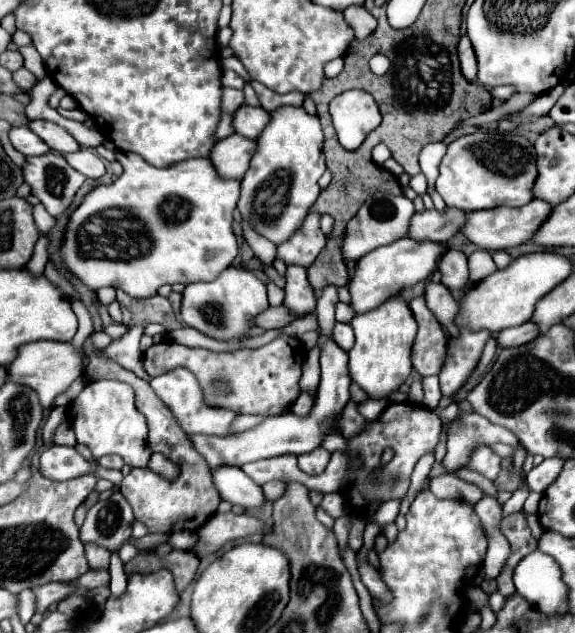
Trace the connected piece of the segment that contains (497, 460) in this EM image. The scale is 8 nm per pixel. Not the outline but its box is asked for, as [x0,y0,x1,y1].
[467,447,501,481]

